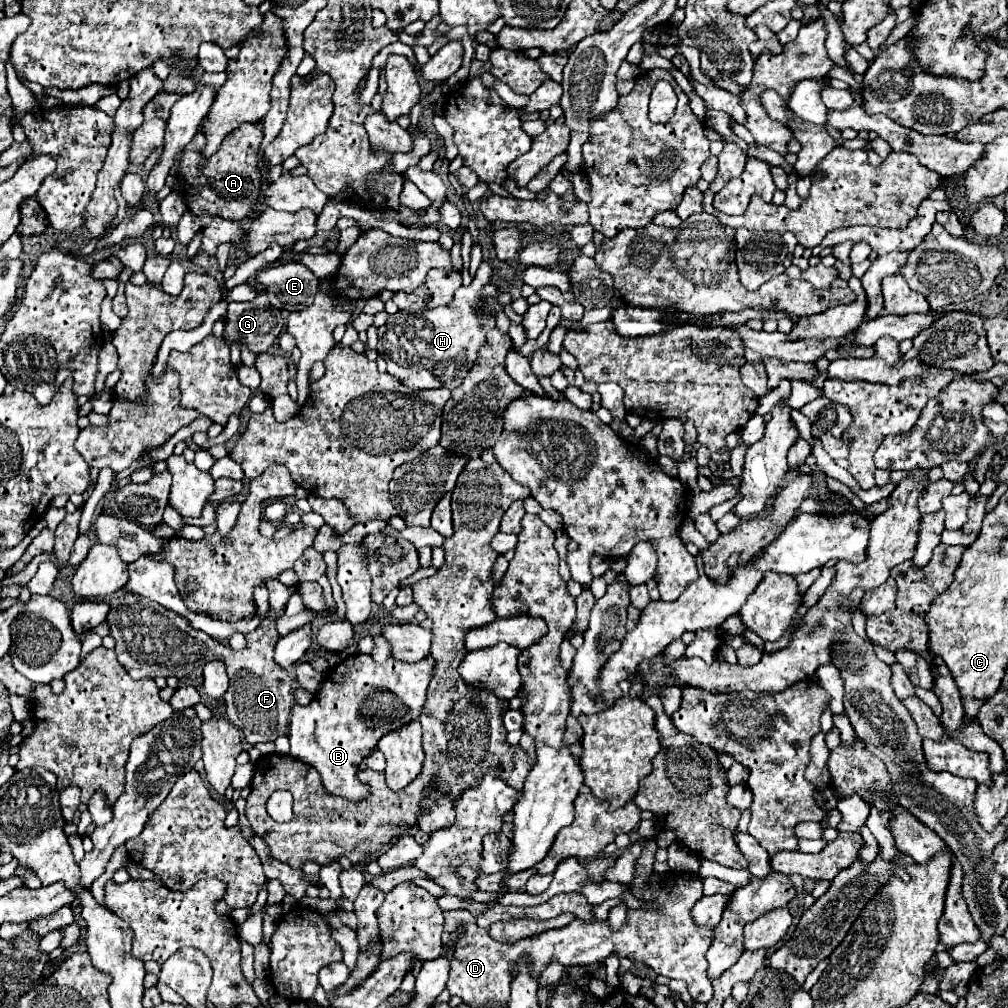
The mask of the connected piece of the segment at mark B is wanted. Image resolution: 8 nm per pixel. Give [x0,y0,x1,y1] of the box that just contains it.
[289,654,431,802]

